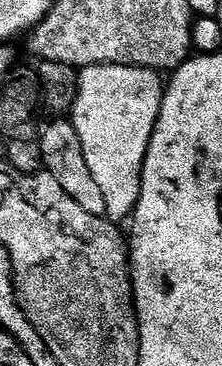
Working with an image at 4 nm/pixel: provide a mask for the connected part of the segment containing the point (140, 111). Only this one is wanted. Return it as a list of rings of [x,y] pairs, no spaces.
[[[99,63],[93,69],[86,69],[78,75],[78,105],[76,108],[76,126],[80,133],[80,145],[84,145],[84,161],[88,161],[88,170],[92,172],[92,181],[102,190],[105,218],[112,223],[121,224],[122,219],[129,220],[142,188],[142,166],[148,153],[150,138],[160,113],[164,83],[159,72],[146,67],[125,67]]]

